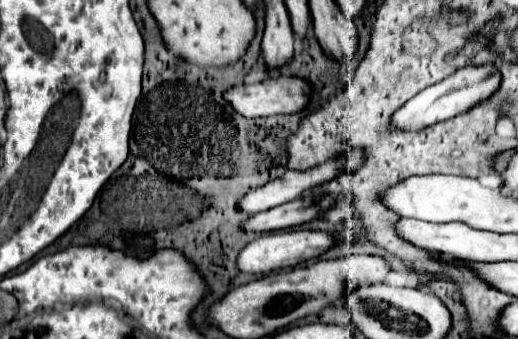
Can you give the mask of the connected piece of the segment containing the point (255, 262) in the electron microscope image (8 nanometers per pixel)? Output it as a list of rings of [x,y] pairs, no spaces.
[[[297,229],[297,231],[275,231],[261,235],[259,239],[251,241],[237,259],[237,265],[241,271],[247,273],[269,273],[285,267],[297,267],[309,259],[317,259],[325,251],[337,247],[339,241],[333,233],[329,231],[309,231],[309,229]]]

